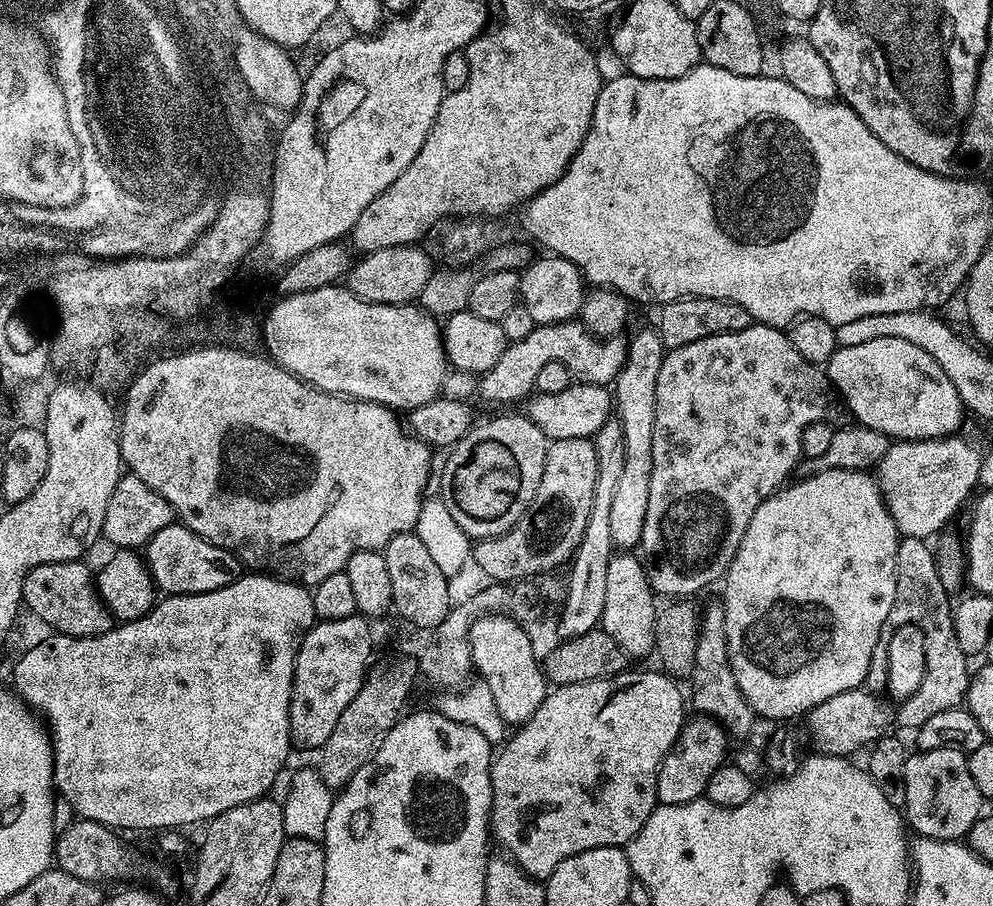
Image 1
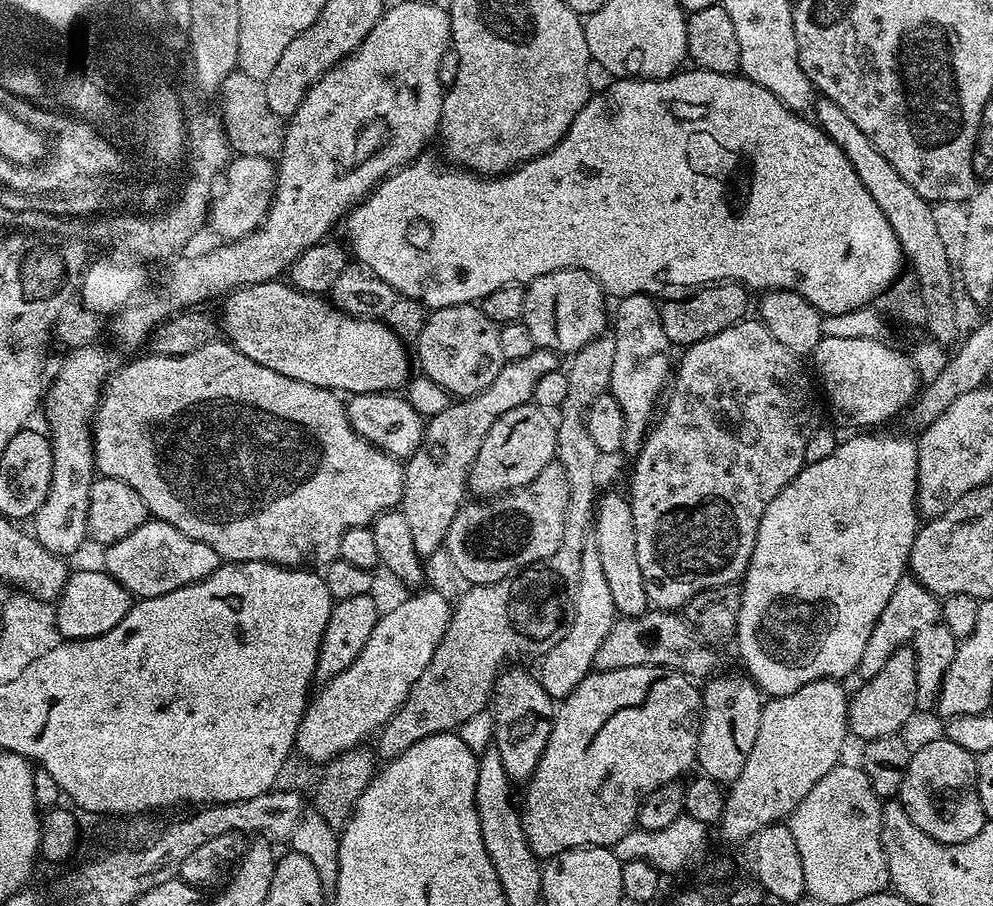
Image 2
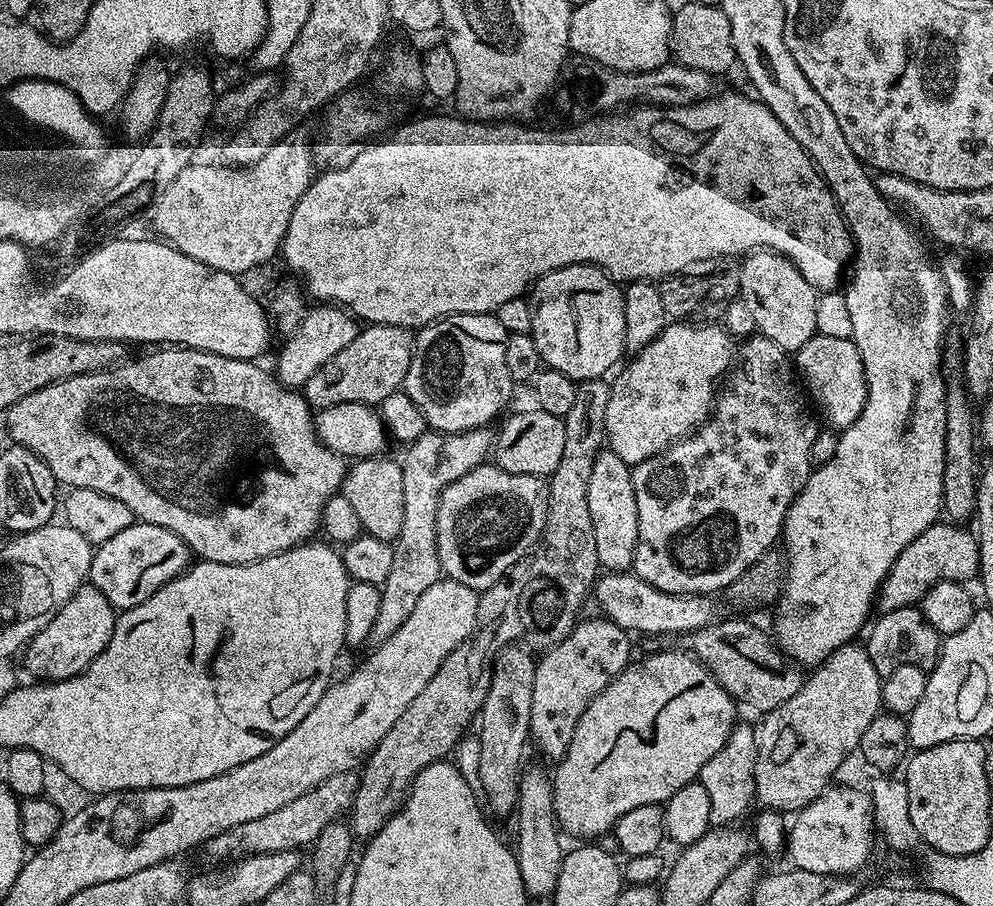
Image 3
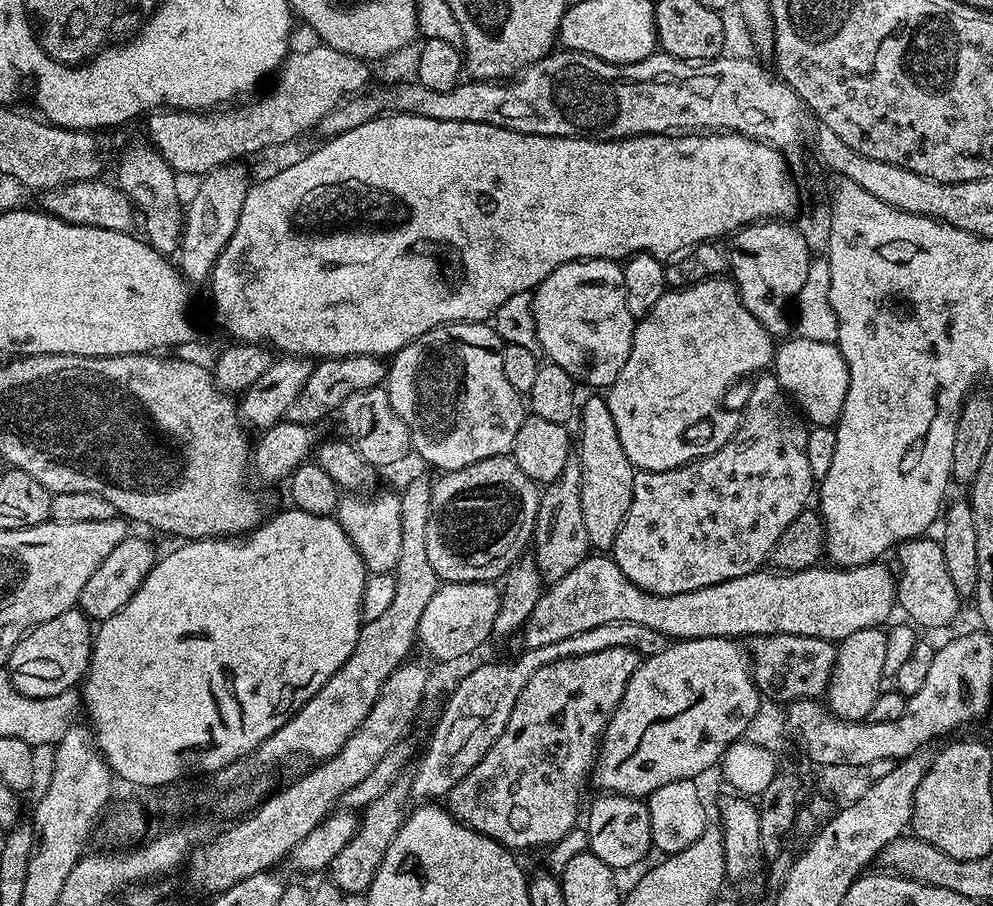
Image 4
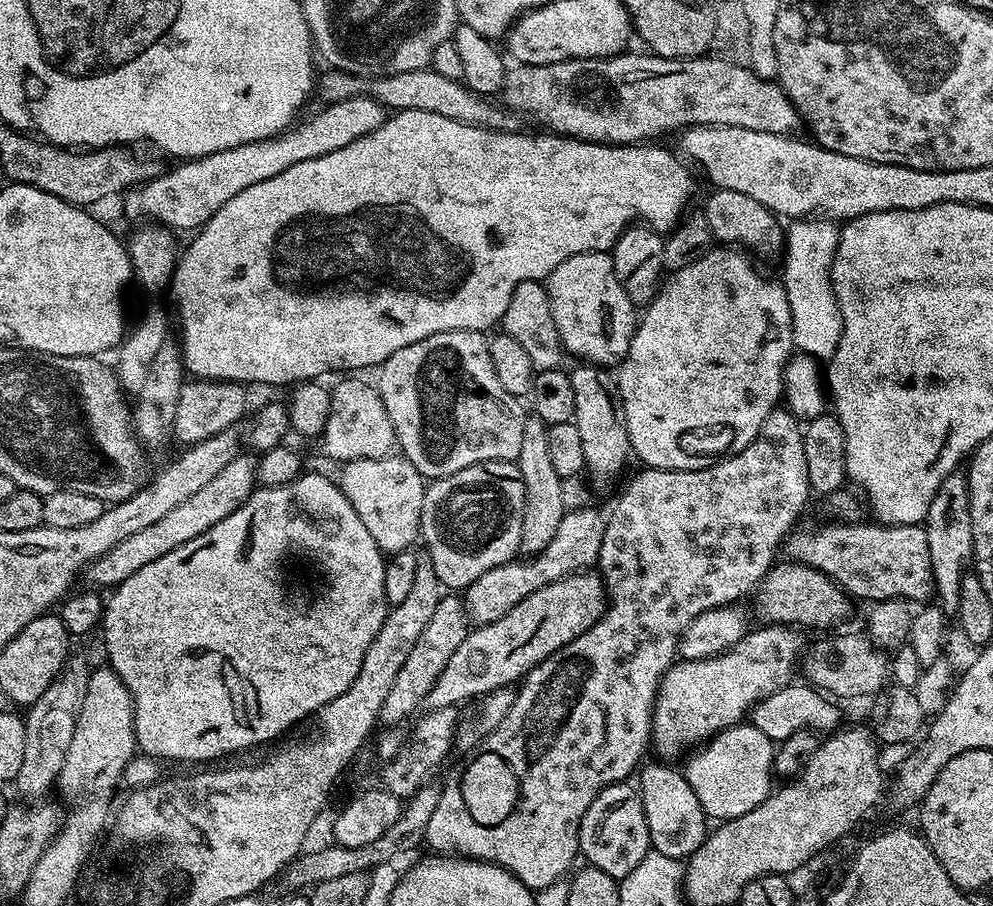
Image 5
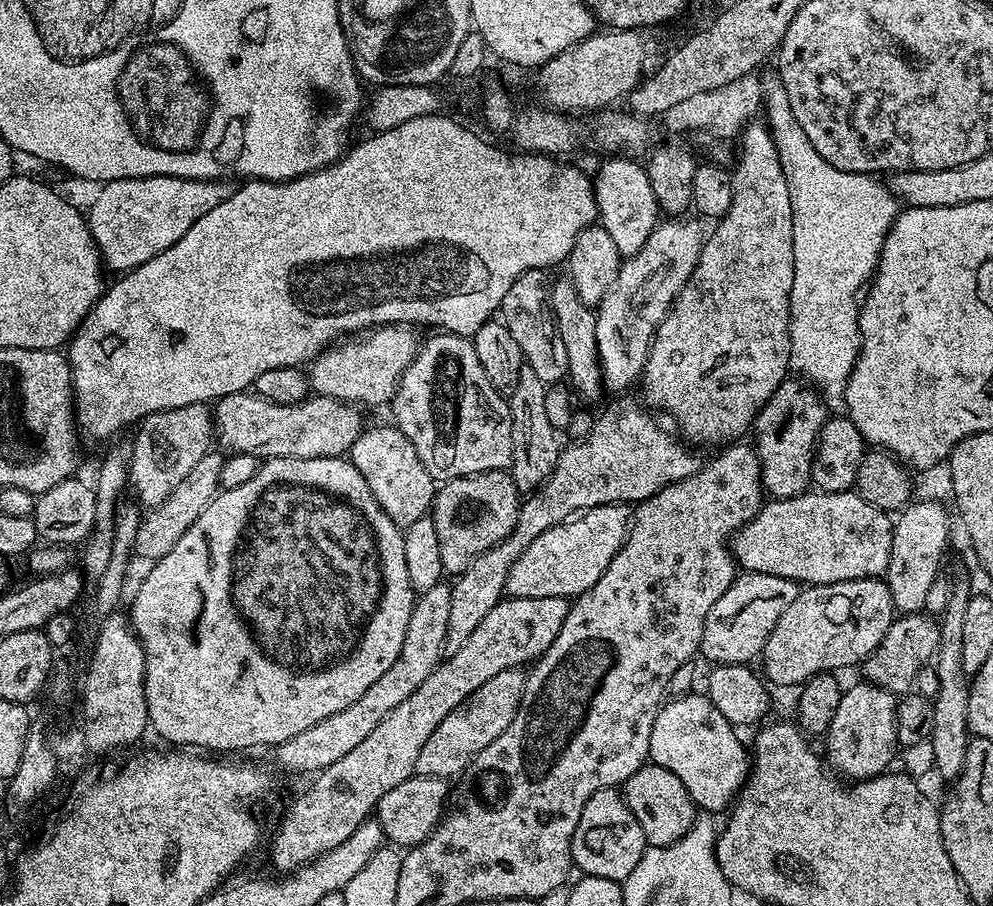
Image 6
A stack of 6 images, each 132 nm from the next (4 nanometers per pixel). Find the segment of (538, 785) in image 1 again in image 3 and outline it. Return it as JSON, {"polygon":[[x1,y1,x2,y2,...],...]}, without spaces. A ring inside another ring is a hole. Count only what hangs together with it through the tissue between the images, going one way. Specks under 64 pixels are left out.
{"polygon":[[687,651,656,652,653,656,646,657,645,660,630,663,588,703,582,718,578,718,578,726,574,726,574,734,570,738,570,746,566,750,566,754,555,765,556,773,550,776,557,824,567,835,569,832,572,836,597,838,604,833,611,833,615,829,618,818,622,818,622,814,630,814,630,810,635,810,637,806,667,804,671,796,678,794,678,790,682,790,682,786,693,783,699,777,702,766,706,766,706,762,710,762,710,758,714,758,714,754,718,754,718,750,722,750,722,746,726,746,726,738,730,738,732,729,738,723,736,711,738,711,738,705,732,699,732,695,713,678,705,664,700,663]]}

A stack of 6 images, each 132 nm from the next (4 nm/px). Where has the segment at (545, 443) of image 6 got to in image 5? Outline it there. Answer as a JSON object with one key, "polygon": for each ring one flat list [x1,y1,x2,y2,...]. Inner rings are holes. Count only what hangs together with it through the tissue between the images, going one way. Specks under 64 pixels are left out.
{"polygon":[[534,414,529,415,522,426,522,450,518,450,518,458,514,462,520,470,520,477,524,483,520,552,528,558,536,557,546,546,550,546,550,538,554,538,554,534,558,534,558,526,566,511,566,505,564,505,565,481,550,463,548,430,549,425,544,421,539,420]]}

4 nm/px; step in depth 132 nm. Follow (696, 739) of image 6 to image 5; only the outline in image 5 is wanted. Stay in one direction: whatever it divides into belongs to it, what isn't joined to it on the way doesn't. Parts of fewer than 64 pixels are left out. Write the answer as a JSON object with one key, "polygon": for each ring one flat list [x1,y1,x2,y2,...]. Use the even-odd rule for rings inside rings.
{"polygon":[[741,722,724,728,697,752,691,753,684,773,705,815,716,822,733,820,764,802,772,793,775,749,775,741,767,738,762,730,750,722]]}

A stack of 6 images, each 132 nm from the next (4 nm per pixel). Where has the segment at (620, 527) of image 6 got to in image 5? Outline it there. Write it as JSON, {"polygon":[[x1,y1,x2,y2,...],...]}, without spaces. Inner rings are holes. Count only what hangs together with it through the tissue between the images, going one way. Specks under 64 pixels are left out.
{"polygon":[[580,508,577,512,565,511,558,526,558,534,550,538,550,546,546,546,536,557,531,560,513,558,507,564,494,566,494,570,486,570,482,578,463,589,464,611,468,613,469,621,476,626,498,622,502,614,514,610,514,606,518,606,522,598,534,594,534,590,550,582,558,582,563,576,573,576,575,572,591,569,600,559,604,522,605,517,599,516,592,508]]}

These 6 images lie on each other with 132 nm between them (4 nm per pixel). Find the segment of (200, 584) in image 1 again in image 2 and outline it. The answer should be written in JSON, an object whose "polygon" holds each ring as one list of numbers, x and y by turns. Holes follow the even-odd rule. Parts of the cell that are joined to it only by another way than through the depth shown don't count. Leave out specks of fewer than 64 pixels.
{"polygon":[[155,518,138,526,134,534,126,534,126,538,107,545,103,552,103,571,109,572,133,597,142,600,158,598,182,586,196,584,214,574,214,570,222,563,220,555,210,550,206,542,198,542,182,534,182,530]]}

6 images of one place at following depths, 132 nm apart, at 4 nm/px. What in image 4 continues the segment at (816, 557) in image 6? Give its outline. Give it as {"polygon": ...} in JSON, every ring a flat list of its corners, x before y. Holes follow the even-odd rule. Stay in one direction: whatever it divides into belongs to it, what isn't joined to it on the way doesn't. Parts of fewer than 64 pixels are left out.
{"polygon":[[917,538,907,540,895,549,894,556,900,559,900,572,896,576,896,603,913,625,924,628,944,628,960,612,962,597,954,590,950,574,946,571,946,558,942,558,939,539]]}

